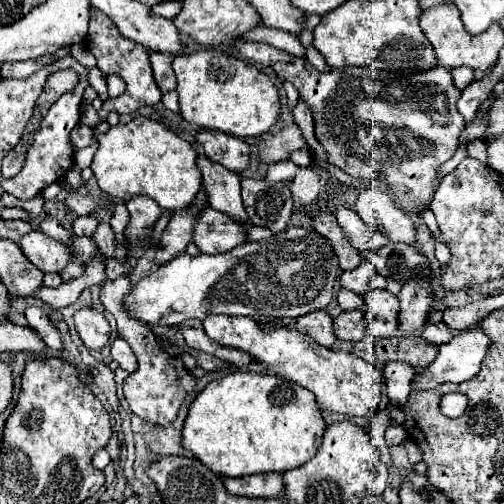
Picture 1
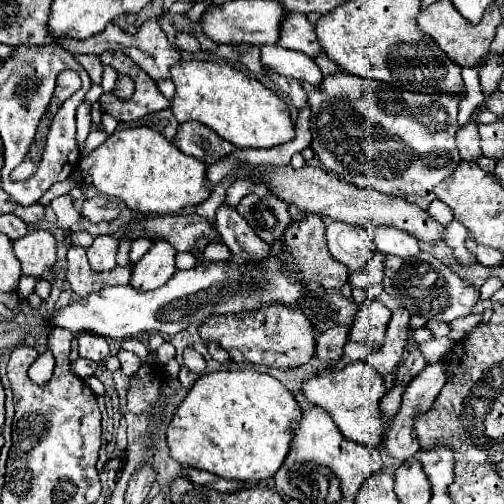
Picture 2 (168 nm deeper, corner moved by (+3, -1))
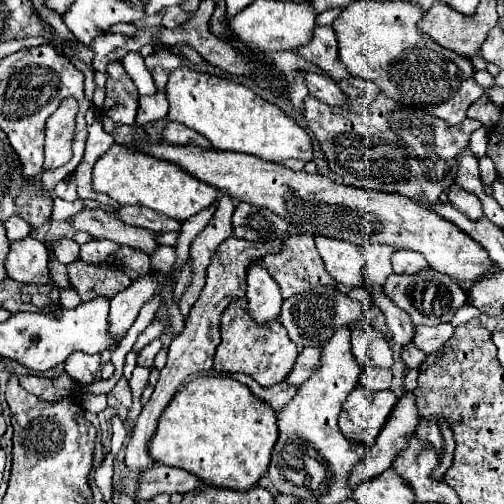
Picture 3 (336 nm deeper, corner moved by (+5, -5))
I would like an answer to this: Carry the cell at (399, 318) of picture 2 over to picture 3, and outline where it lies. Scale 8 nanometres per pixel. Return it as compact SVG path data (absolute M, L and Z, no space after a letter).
M365 367L361 373L361 385L365 385L369 391L383 391L391 387L391 369L389 367Z

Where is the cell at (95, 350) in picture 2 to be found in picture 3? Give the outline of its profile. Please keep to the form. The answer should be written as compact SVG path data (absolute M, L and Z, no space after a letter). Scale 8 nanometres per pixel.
M77 351L65 361L65 371L79 383L91 383L99 369L101 369L101 355Z

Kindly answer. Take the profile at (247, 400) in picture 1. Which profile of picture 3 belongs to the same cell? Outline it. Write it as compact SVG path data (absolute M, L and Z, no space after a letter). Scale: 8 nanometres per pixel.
M205 375L205 377L191 379L169 403L167 411L163 411L157 423L157 433L149 443L149 453L159 463L175 465L179 469L197 475L205 485L247 491L255 487L257 481L267 473L277 437L279 437L277 413L269 403L255 397L247 385L239 383L233 377Z

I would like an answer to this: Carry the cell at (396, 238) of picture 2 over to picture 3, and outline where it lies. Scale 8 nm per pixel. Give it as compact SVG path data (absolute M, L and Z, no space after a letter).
M397 249L391 257L393 263L393 271L395 273L417 273L421 269L427 269L427 261L423 259L423 255L415 253L415 251L405 251L405 249Z

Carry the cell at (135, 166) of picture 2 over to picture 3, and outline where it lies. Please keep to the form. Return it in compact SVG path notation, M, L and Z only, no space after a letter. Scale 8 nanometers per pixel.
M117 143L111 145L109 151L105 151L105 155L97 159L93 167L93 189L109 195L119 205L149 207L177 221L185 221L191 215L197 215L199 211L215 203L219 197L219 189L201 183L197 177L189 175L187 171L181 171L179 165Z

